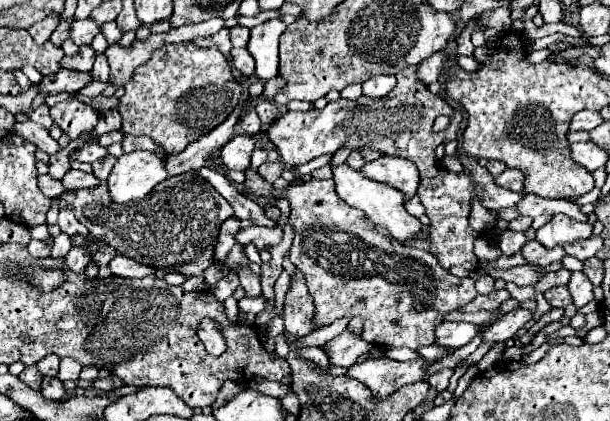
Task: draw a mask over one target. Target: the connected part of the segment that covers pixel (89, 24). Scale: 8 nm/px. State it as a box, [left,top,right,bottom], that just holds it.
[71,18,101,46]

